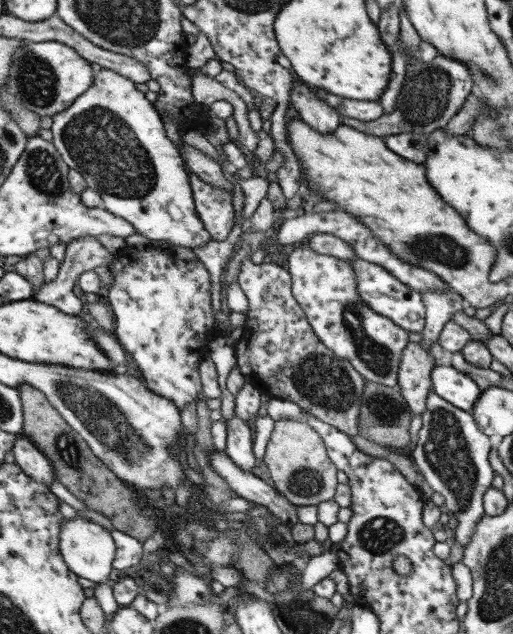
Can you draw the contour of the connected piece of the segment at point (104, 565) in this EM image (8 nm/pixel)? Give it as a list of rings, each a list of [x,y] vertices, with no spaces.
[[[77,515],[69,520],[63,518],[58,533],[58,550],[60,557],[76,577],[100,583],[115,575],[115,571],[111,568],[115,554],[115,544],[111,534],[86,518]]]

